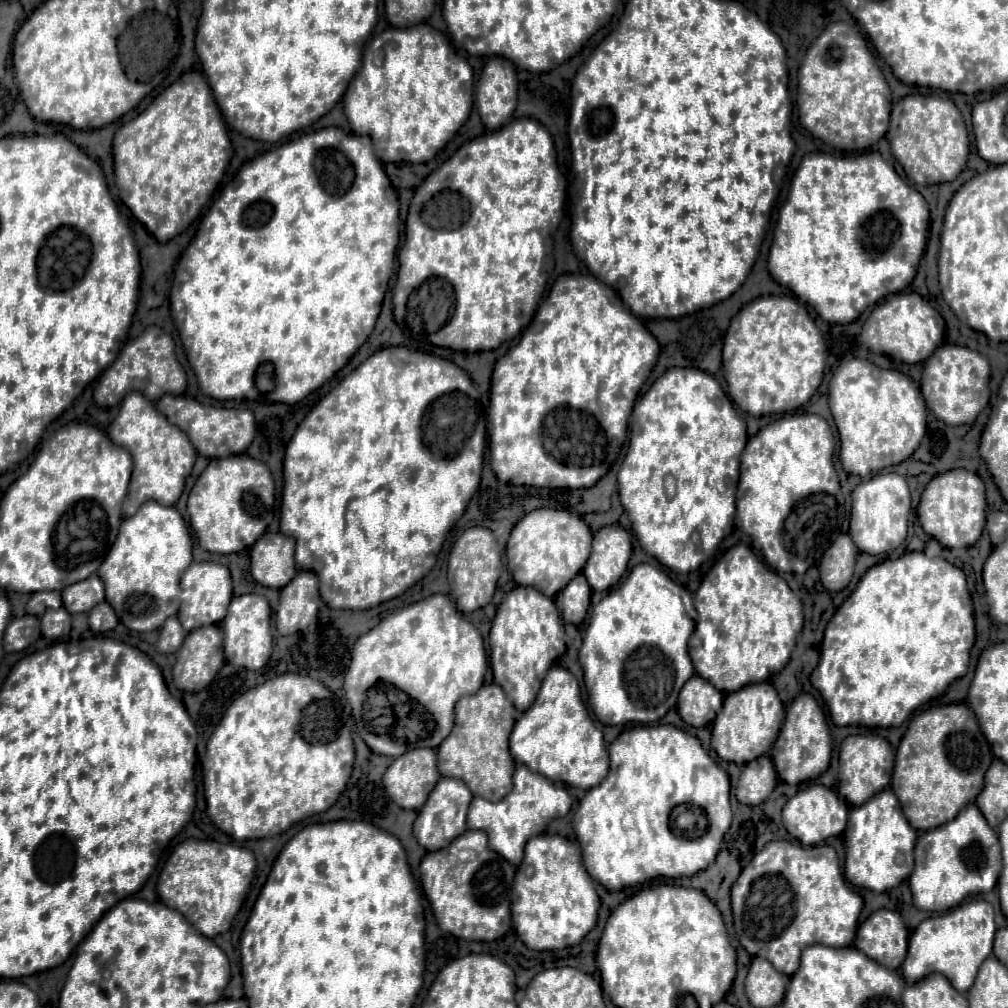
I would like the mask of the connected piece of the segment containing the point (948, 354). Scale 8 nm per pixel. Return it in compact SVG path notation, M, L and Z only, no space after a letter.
M943 344L923 366L921 394L927 408L945 424L961 426L975 422L977 414L989 402L989 362L979 352L965 346Z

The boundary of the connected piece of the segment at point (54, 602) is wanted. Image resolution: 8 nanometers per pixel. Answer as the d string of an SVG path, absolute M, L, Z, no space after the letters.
M59 591L35 592L27 604L27 613L41 616L46 609L58 609L61 606L62 598Z

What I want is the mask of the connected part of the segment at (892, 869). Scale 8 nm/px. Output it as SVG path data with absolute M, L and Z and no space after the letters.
M891 782L883 792L875 794L875 798L851 810L843 840L847 848L845 878L853 886L873 892L887 892L909 878L913 870L913 848L917 832L903 816L903 806L899 798L895 798Z

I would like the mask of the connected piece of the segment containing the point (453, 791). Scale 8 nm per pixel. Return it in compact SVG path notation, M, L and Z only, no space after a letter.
M441 778L435 786L435 790L429 794L425 806L419 812L419 818L413 824L413 834L417 838L417 842L427 848L429 852L441 850L445 846L451 844L451 840L455 840L459 834L465 832L465 816L467 816L467 808L473 800L471 790L465 786L463 780L457 778Z

